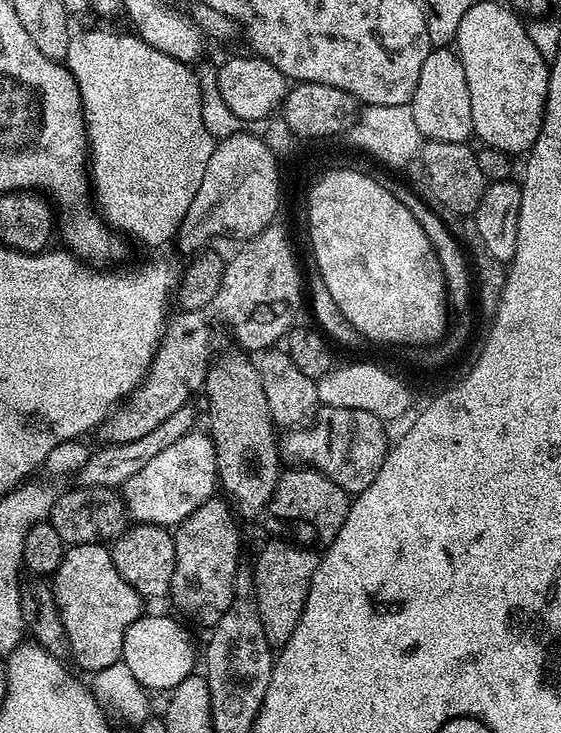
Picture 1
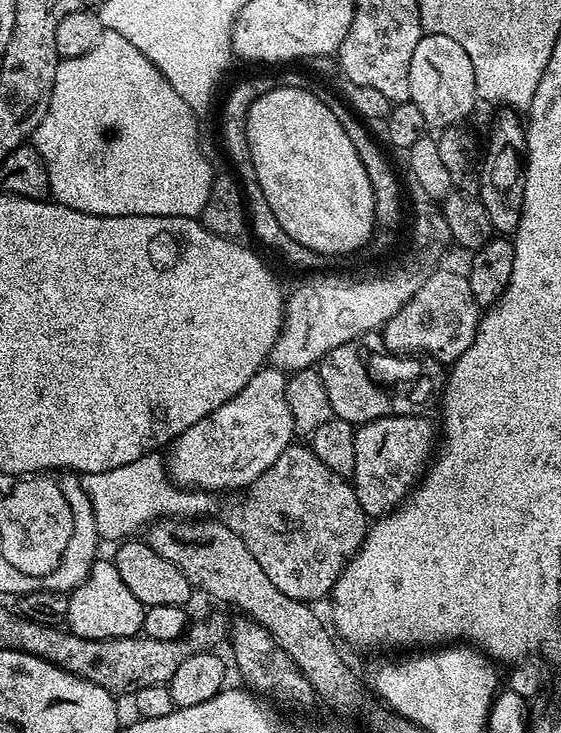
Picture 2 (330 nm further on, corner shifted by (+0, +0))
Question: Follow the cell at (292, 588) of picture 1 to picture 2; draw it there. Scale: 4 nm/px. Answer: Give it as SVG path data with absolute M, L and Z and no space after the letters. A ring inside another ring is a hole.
M299 442L289 444L278 462L270 466L254 483L246 489L248 497L244 500L244 528L242 535L250 554L254 554L258 566L266 570L270 582L286 594L305 602L317 602L329 595L338 582L342 570L360 549L360 543L369 530L370 520L358 502L355 487L345 477L334 474L311 450Z

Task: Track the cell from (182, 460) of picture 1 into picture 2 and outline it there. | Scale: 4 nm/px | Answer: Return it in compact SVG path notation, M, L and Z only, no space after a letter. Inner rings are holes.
M265 366L234 394L234 398L227 400L218 410L206 414L194 426L190 426L172 441L167 449L166 471L173 484L185 490L195 490L217 494L216 492L228 492L231 488L247 489L249 484L255 482L258 477L274 462L278 462L278 454L286 450L293 443L296 427L290 418L290 406L286 406L286 386L288 385L285 373L279 368Z

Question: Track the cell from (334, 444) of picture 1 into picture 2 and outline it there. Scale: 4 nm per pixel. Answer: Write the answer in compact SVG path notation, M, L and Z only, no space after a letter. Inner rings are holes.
M418 415L383 416L356 428L354 470L350 480L358 502L369 517L379 517L403 500L433 455L432 424L426 417Z

